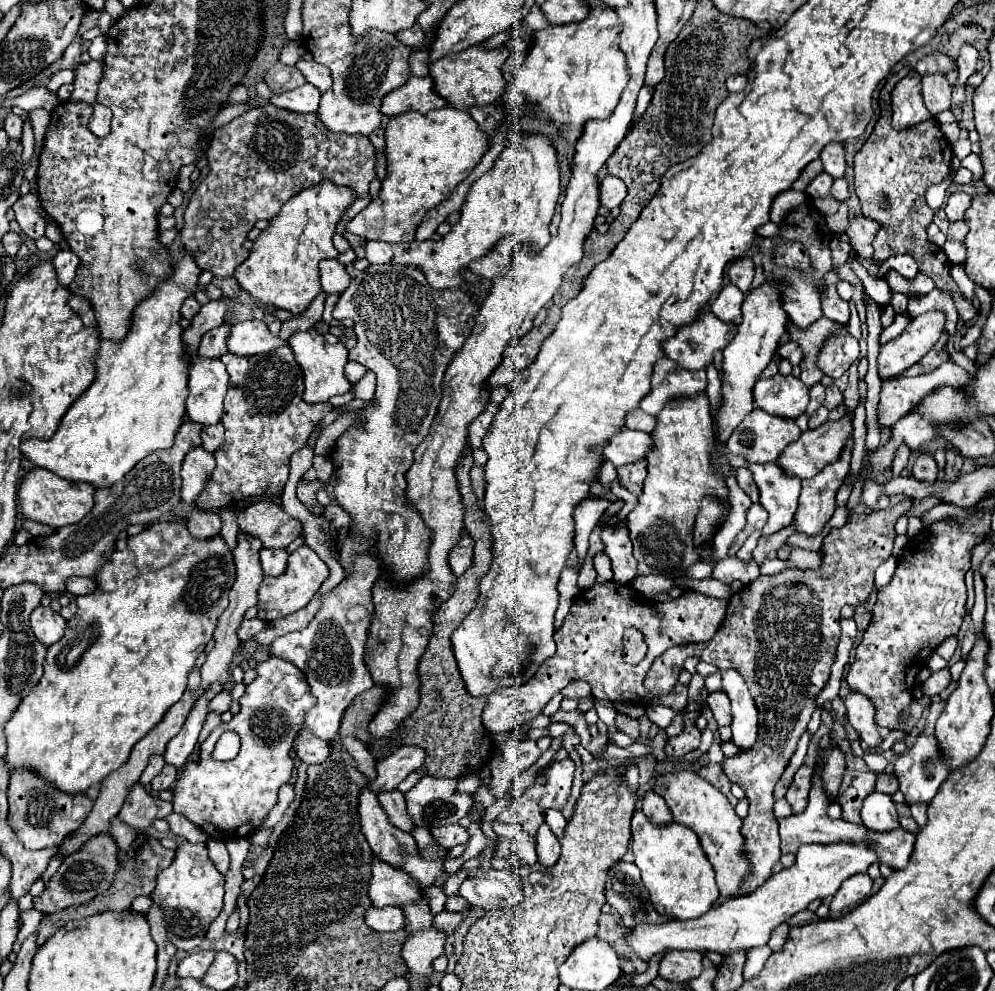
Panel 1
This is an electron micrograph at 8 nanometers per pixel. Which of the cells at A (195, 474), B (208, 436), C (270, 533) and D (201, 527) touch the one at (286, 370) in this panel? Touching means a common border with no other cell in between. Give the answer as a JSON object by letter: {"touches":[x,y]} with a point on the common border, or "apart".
{"A":{"touches":[208,479]},"B":{"touches":[223,437]},"C":{"touches":[265,499]},"D":{"touches":[207,510]}}

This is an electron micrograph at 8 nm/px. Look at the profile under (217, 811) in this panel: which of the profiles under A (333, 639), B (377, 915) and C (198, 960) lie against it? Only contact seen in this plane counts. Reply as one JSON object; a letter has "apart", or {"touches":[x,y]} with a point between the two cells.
{"A":{"touches":[306,682]},"B":"apart","C":"apart"}

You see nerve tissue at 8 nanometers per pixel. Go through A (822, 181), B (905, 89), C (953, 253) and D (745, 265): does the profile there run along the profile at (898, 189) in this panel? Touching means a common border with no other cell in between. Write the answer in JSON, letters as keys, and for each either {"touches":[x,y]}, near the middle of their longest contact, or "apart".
{"A":"apart","B":{"touches":[907,128]},"C":{"touches":[946,256]},"D":"apart"}

